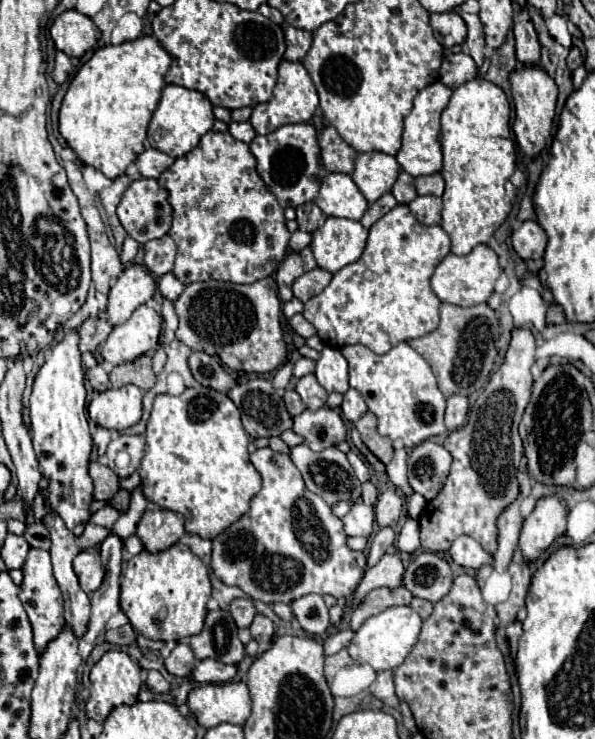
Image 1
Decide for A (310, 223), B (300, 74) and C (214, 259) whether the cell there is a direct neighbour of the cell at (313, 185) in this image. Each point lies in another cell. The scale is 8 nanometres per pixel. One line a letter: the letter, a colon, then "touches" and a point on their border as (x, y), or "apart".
A: touches (304, 204)
B: touches (281, 126)
C: touches (262, 178)

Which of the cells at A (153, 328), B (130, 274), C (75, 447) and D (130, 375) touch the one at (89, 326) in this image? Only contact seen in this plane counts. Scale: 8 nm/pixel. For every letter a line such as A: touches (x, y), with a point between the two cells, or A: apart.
A: touches (106, 337)
B: touches (108, 321)
C: touches (78, 343)
D: apart

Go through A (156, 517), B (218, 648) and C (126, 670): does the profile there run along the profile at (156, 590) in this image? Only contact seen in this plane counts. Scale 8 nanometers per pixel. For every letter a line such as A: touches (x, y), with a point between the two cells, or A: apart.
A: touches (161, 550)
B: touches (201, 630)
C: apart

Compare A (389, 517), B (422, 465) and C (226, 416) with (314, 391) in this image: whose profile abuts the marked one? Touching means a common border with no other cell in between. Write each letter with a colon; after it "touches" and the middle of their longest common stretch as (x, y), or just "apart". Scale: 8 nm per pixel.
A: apart
B: apart
C: apart

